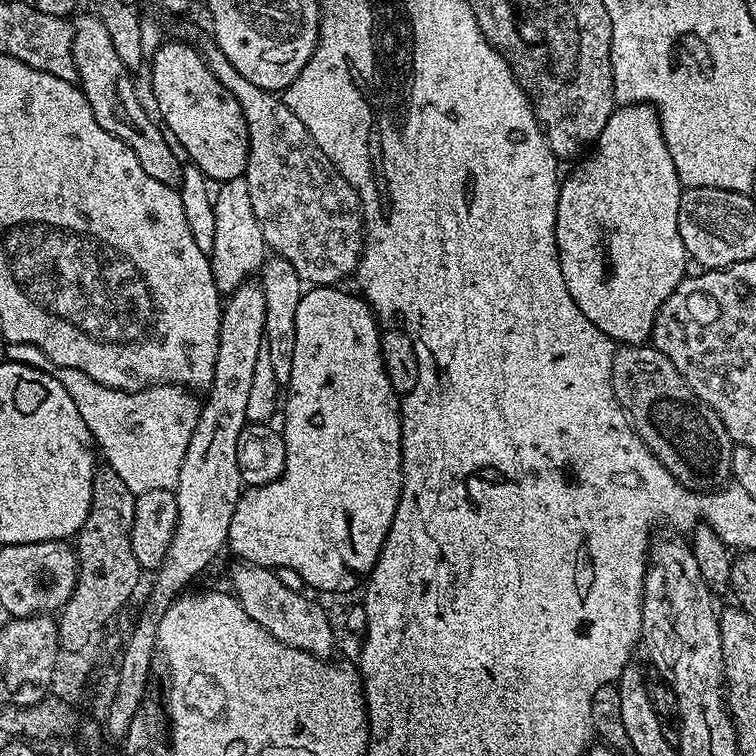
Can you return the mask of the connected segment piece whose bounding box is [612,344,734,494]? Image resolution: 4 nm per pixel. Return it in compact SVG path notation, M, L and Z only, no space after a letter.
M626 344L617 347L612 354L612 385L618 402L624 407L628 416L628 423L633 430L644 439L645 446L674 474L674 478L683 488L697 494L708 494L713 490L720 490L729 483L732 475L730 458L734 442L718 414L710 406L706 406L690 390L690 386L678 374L674 362L666 358L656 348L644 344Z

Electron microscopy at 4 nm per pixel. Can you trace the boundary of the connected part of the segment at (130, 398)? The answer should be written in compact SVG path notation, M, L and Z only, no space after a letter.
M56 368L54 375L78 406L103 463L114 469L132 492L175 489L190 434L200 417L201 401L189 389L178 384L149 384L139 392L124 392L94 382L82 370Z

